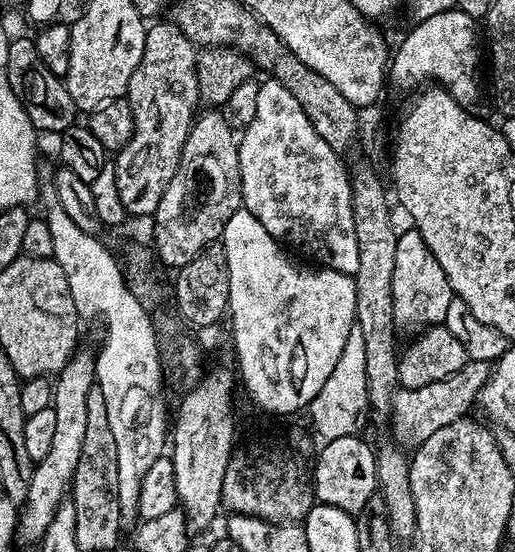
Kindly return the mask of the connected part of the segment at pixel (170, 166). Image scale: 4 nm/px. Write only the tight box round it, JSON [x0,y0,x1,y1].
[110,22,200,217]

